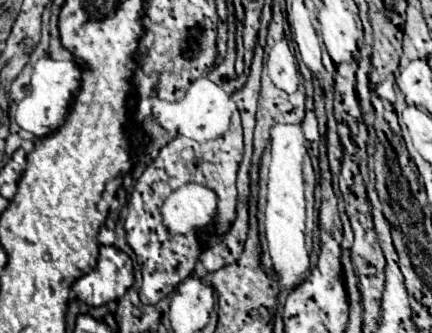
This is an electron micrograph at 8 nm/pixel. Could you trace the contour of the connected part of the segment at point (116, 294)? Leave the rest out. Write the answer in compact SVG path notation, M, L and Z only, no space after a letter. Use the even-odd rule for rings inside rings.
M100 246L98 266L90 274L78 278L72 290L76 298L88 306L102 306L122 298L132 282L132 260L114 246Z

